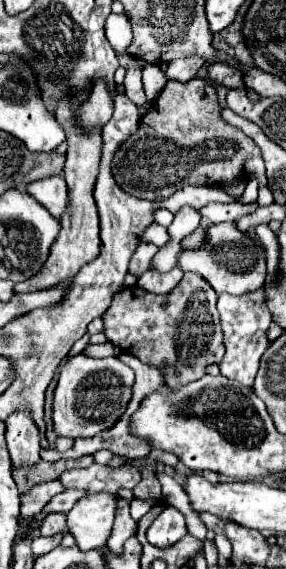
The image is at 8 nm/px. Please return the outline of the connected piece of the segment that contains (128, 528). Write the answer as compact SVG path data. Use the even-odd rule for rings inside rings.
M120 501L118 503L118 515L114 519L114 529L108 541L108 547L114 553L122 553L122 545L128 537L132 537L136 533L136 521L130 517L130 507L128 501Z

